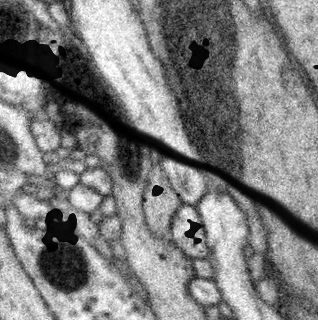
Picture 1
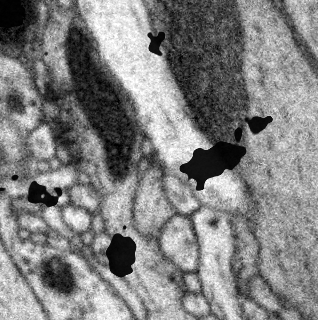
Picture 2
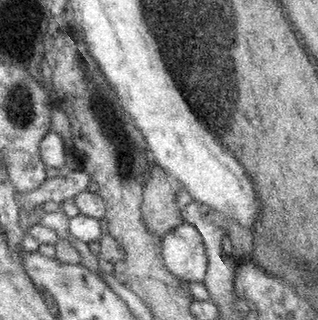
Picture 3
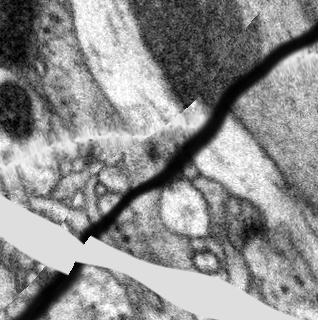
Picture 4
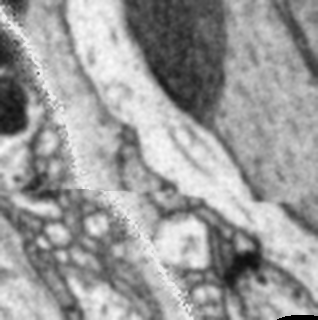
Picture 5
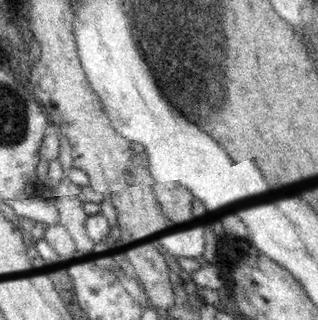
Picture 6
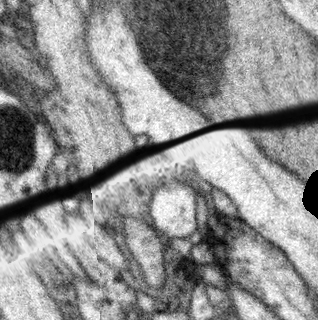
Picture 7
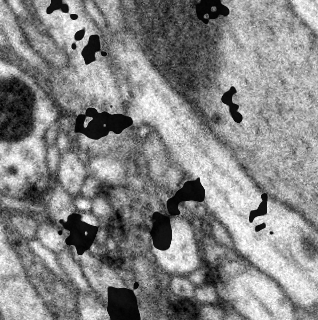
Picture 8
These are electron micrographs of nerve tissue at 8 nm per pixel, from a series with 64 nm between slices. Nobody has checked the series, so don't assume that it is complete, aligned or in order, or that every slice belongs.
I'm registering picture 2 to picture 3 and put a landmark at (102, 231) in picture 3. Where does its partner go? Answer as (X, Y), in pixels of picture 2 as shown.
(96, 222)

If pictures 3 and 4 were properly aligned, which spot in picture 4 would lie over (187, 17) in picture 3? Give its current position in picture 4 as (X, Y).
(196, 39)

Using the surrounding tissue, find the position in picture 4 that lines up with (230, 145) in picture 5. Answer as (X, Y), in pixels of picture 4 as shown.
(248, 120)

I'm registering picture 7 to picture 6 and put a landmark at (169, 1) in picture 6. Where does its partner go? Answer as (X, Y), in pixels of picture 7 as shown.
(175, 2)

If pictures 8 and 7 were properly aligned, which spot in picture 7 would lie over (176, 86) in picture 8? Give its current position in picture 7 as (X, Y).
(172, 90)

